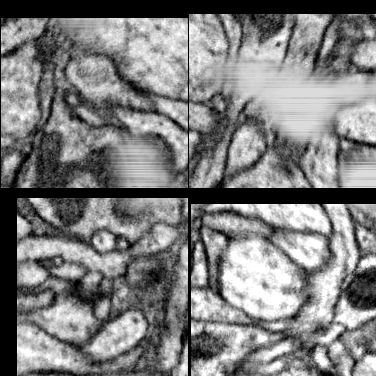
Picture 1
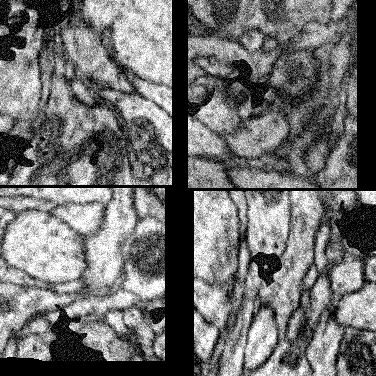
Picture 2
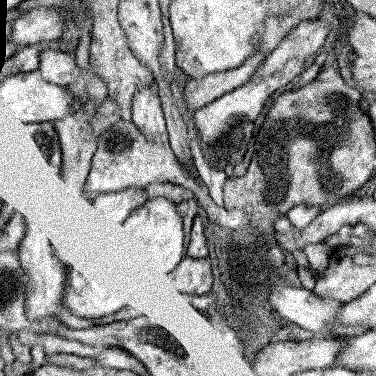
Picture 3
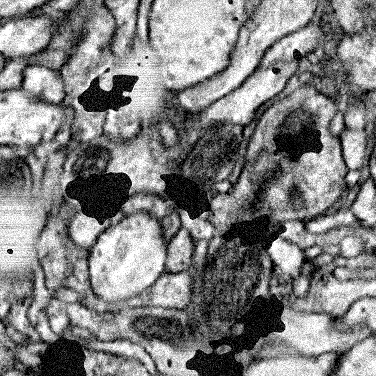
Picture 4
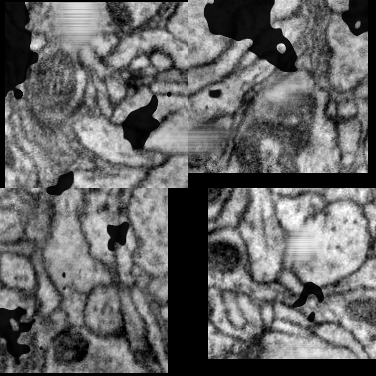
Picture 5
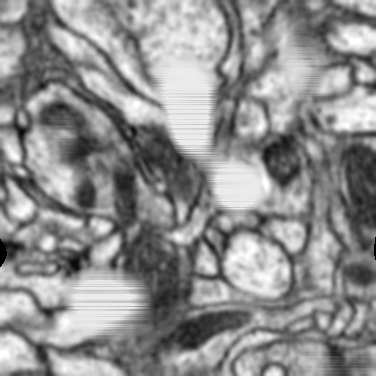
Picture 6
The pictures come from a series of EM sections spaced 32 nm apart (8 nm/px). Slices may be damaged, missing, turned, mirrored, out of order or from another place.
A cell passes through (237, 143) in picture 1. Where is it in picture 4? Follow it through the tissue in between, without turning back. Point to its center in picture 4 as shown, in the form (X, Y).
(123, 120)

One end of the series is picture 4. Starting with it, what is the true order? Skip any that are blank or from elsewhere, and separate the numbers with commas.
4, 6, 5, 3, 2, 1

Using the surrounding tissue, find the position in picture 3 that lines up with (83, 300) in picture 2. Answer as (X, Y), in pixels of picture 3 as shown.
(66, 338)

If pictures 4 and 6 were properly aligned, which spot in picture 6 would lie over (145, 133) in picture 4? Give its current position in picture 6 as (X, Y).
(228, 134)

